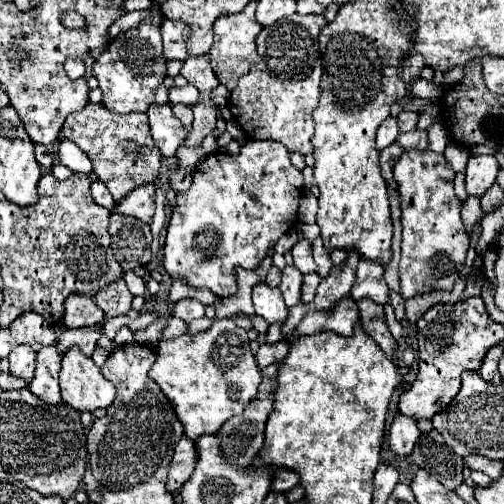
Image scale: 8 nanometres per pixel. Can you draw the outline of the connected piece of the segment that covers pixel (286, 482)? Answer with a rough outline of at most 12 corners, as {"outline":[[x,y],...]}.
{"outline":[[280,469],[272,481],[274,491],[290,491],[300,483],[292,469]]}

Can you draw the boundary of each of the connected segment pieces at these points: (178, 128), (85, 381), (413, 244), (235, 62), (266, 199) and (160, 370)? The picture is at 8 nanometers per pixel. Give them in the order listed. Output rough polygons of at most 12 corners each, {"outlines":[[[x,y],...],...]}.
{"outlines":[[[150,105],[150,135],[172,157],[186,129],[172,107]],[[80,347],[62,359],[60,391],[78,411],[108,407],[116,387]],[[404,151],[400,295],[450,291],[468,231],[442,153]],[[256,3],[214,21],[208,55],[216,79],[234,91],[260,61]],[[280,141],[204,157],[176,195],[164,269],[236,293],[296,225]],[[234,319],[160,341],[150,377],[194,441],[242,415],[262,371]]]}

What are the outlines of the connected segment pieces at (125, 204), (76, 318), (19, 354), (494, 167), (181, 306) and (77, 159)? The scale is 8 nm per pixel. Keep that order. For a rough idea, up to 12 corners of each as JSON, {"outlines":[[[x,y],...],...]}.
{"outlines":[[[154,185],[136,187],[112,211],[150,223]],[[72,293],[62,323],[70,329],[104,321],[92,297]],[[16,345],[10,355],[10,373],[34,377],[36,351]],[[472,155],[466,165],[468,195],[484,195],[500,163],[492,155]],[[180,299],[174,317],[186,323],[204,317],[204,305],[196,299]],[[72,141],[58,143],[58,161],[92,173],[92,161]]]}

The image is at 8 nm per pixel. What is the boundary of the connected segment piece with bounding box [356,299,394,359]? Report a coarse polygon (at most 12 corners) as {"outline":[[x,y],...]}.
{"outline":[[358,299],[364,331],[394,359],[382,305]]}

